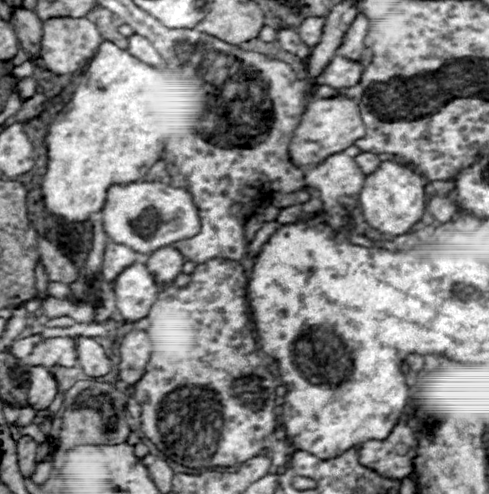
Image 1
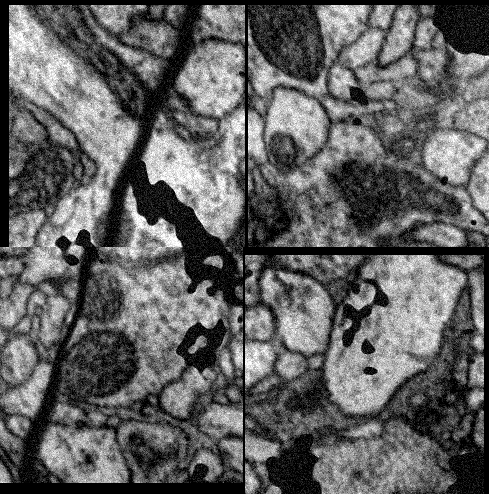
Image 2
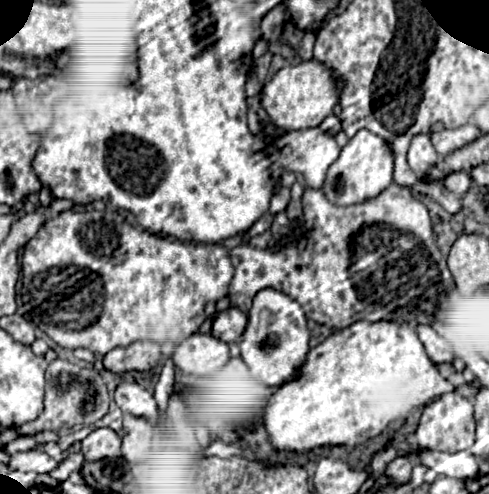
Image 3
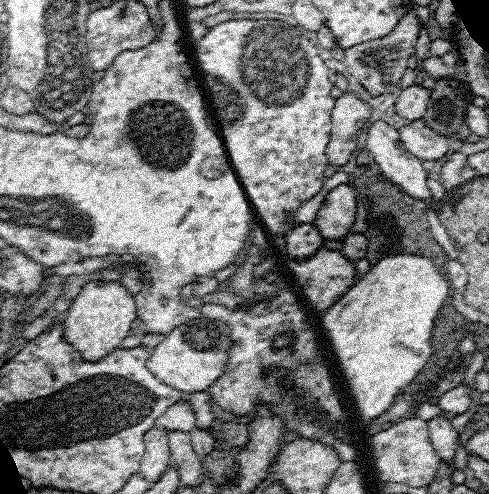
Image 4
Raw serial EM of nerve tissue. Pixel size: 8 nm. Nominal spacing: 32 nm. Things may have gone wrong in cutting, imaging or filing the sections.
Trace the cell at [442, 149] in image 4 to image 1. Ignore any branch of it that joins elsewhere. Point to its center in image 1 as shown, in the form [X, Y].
[49, 351]

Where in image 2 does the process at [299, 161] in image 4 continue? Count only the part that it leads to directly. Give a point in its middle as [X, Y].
[110, 335]

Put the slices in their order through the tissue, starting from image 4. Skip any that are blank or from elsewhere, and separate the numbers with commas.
4, 2, 3, 1

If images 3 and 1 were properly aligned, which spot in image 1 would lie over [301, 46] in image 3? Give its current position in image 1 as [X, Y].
[445, 193]

